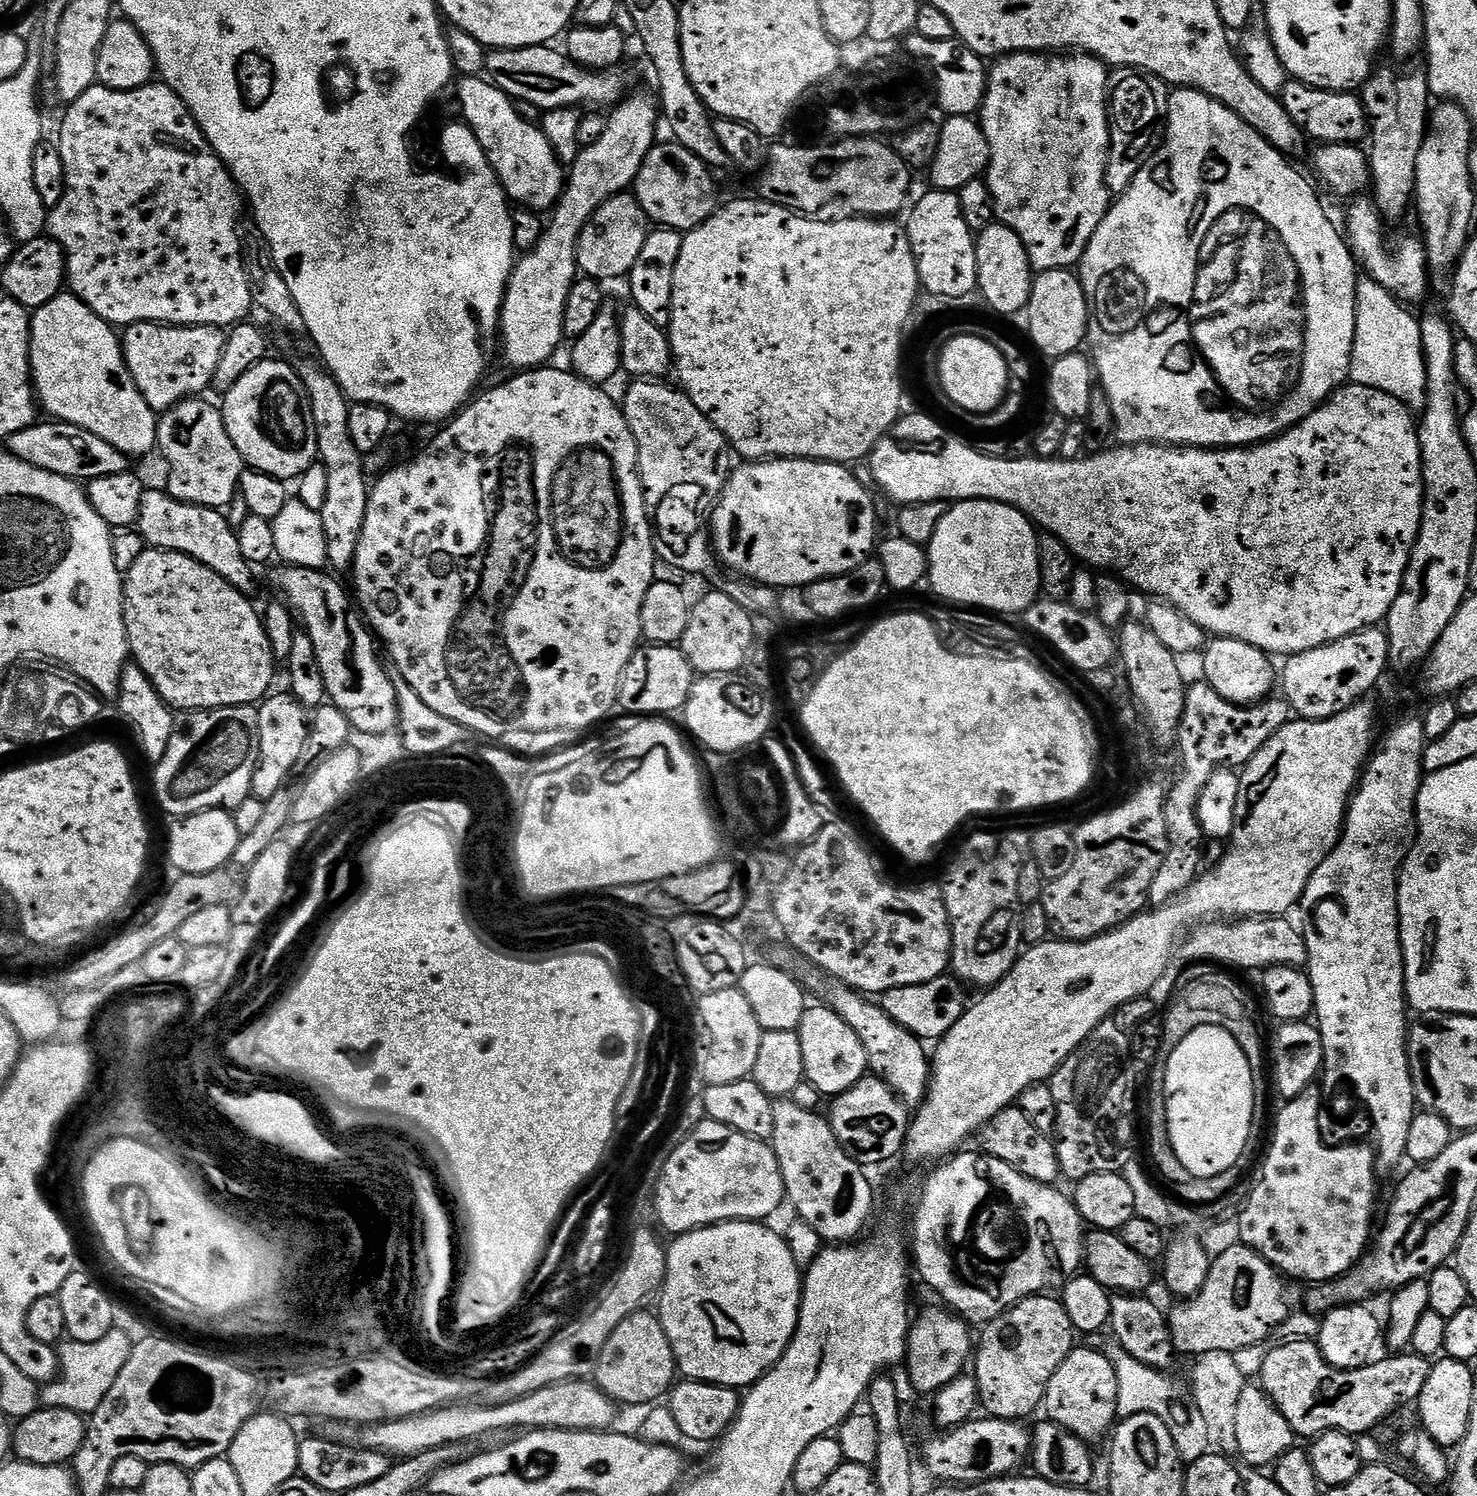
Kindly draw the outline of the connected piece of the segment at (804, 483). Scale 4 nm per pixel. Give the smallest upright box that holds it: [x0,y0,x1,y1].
[710,458,878,590]

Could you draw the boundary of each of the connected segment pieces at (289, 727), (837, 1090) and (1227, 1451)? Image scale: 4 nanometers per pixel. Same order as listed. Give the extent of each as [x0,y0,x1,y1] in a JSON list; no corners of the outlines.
[[252,694,310,801],[798,1006,868,1098],[1190,1351,1246,1456]]

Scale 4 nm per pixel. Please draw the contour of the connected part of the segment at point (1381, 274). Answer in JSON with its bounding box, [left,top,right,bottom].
[1346,198,1428,302]

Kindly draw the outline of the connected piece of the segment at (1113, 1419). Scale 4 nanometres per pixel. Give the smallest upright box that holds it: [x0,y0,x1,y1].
[1042,1346,1118,1442]

